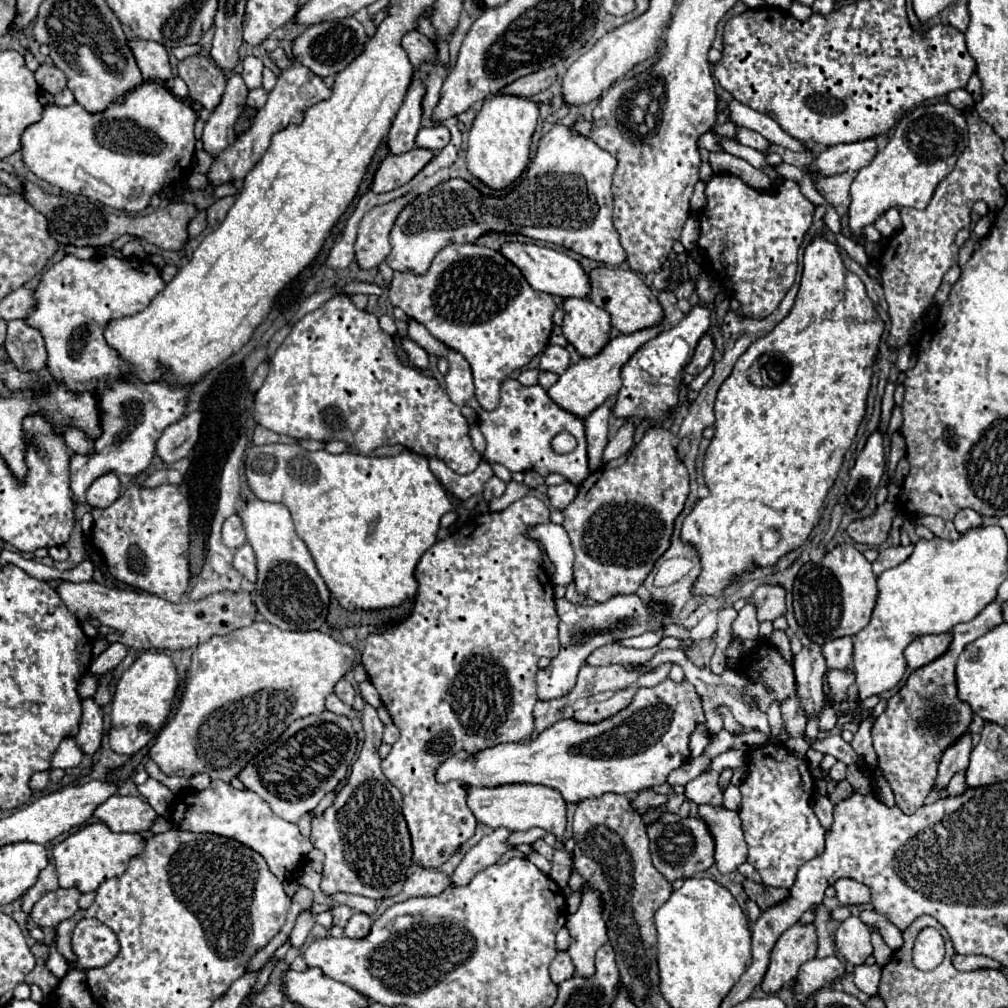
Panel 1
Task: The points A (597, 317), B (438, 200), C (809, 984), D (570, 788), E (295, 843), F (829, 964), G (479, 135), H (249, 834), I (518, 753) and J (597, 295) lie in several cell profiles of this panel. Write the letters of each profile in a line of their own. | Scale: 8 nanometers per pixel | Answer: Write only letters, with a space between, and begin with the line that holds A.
A
B
C F
D I
E H
G
J

